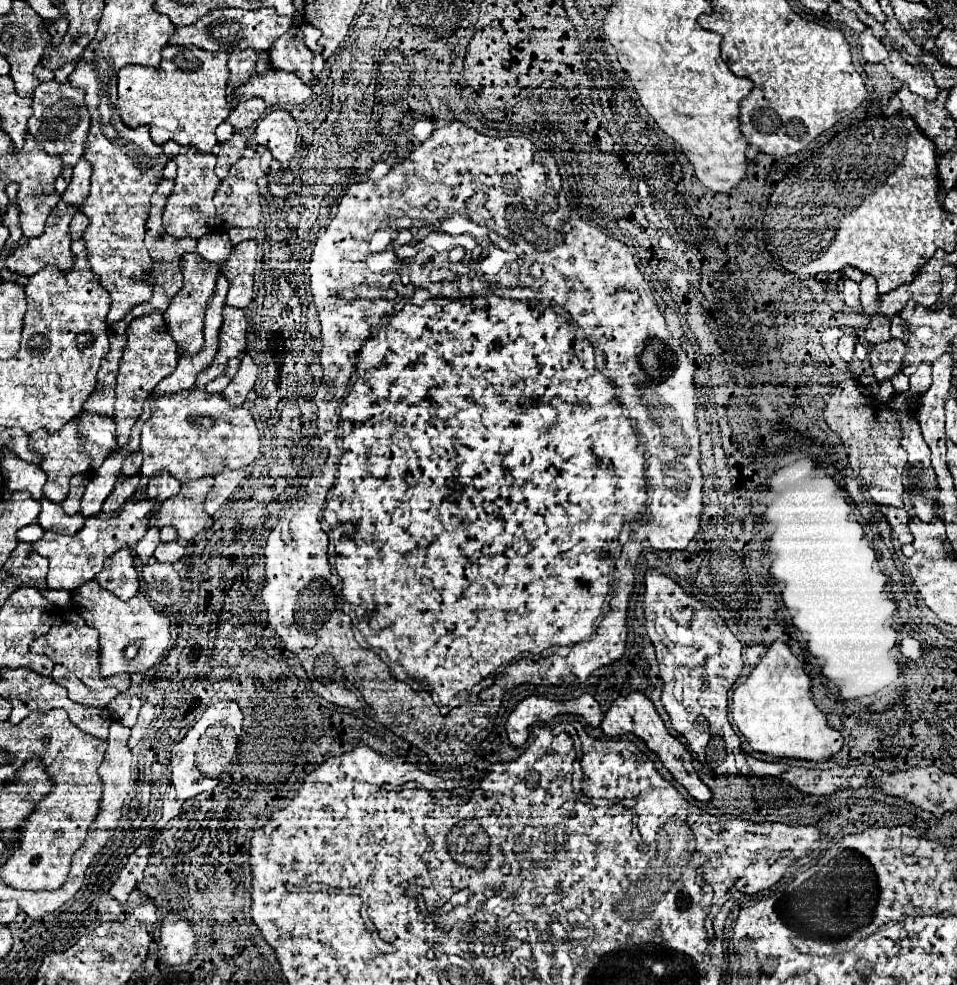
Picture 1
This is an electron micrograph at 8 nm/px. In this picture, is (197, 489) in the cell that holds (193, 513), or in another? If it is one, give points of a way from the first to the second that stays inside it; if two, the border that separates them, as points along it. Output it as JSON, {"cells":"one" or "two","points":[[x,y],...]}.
{"cells":"one","points":[[192,505]]}

